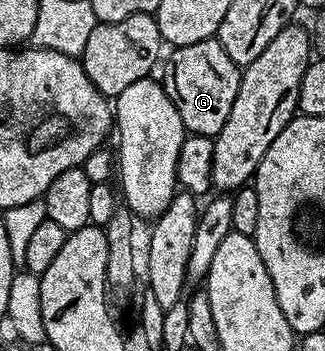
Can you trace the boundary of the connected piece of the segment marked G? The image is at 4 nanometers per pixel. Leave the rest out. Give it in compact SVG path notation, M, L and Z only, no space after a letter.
M216 36L198 40L198 44L177 46L171 53L162 77L164 91L170 96L174 108L178 108L178 116L182 116L182 124L188 134L201 134L215 139L216 134L222 132L222 124L226 124L226 116L230 116L230 108L234 108L234 96L238 96L240 87L241 67L236 66L230 56L226 56L226 48L222 48Z

